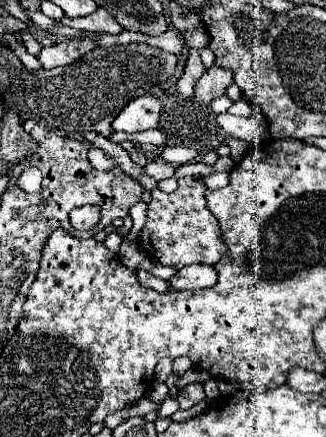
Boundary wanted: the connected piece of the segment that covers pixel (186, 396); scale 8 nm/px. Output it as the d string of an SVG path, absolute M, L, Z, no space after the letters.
M194 382L194 384L184 386L184 388L179 390L177 400L179 408L182 408L182 410L192 408L200 400L204 400L204 388L202 388L202 384L200 382Z

